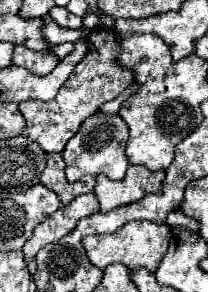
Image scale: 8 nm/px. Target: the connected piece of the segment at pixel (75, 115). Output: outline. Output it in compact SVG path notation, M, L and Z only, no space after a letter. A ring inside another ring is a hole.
M95 27L93 31L89 31L87 45L89 45L89 49L97 49L97 51L87 51L87 55L75 65L69 79L61 85L61 89L53 101L19 103L19 111L23 113L25 123L27 123L23 135L27 135L31 141L39 143L43 147L43 151L47 151L47 153L61 153L65 149L67 141L77 133L79 125L87 117L97 113L97 109L103 103L121 95L135 81L131 67L123 67L117 61L119 51L121 51L121 41L111 29Z

